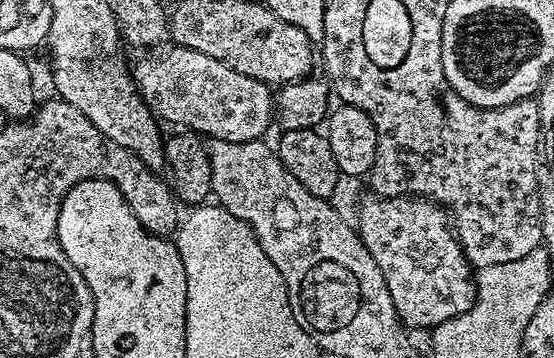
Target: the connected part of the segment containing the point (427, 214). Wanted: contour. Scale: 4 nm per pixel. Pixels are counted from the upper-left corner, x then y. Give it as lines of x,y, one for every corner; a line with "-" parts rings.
371,197
361,201
354,226
382,272
400,322
427,331
475,306
474,267
460,246
448,211
430,198

